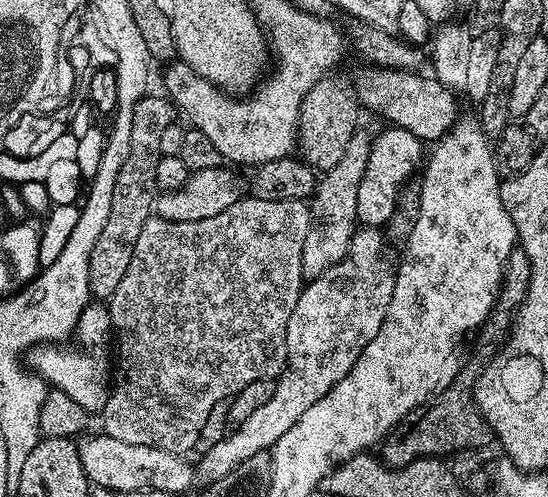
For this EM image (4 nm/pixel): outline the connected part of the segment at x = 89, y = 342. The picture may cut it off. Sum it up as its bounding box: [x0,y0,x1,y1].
[26,302,114,414]

